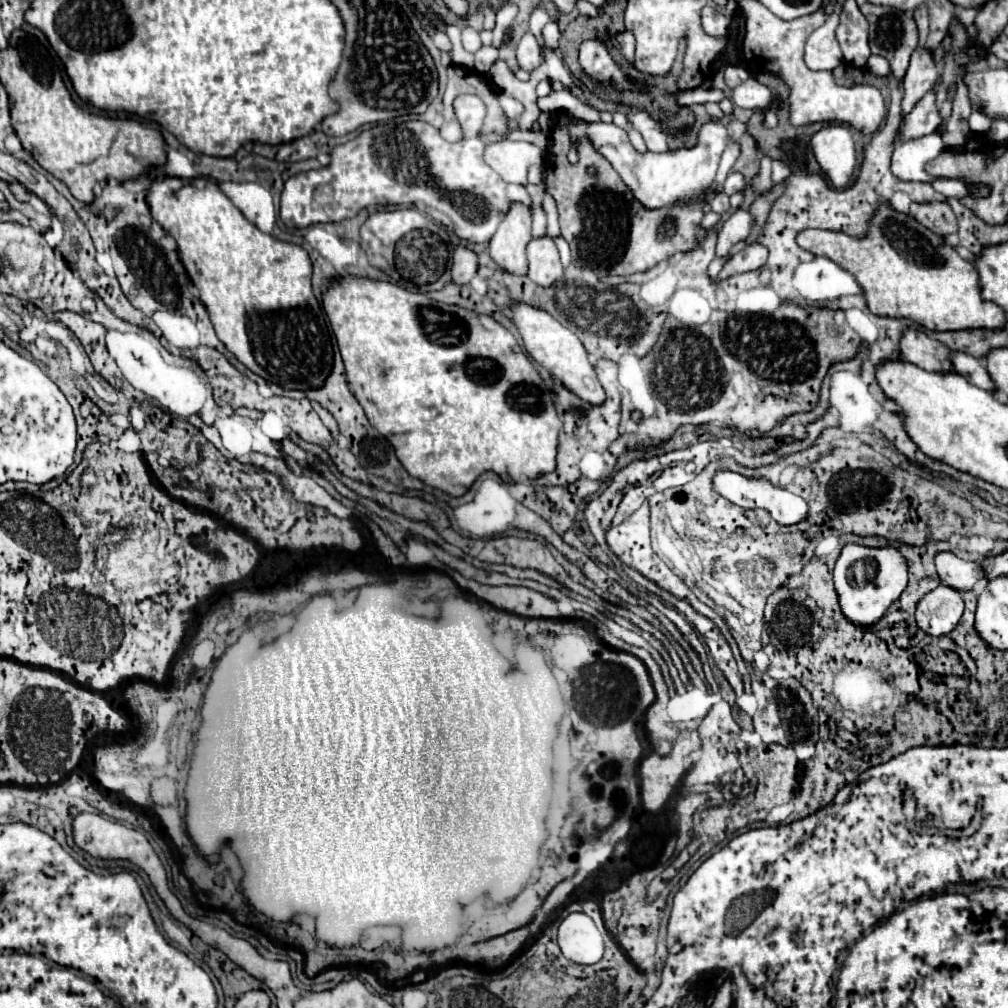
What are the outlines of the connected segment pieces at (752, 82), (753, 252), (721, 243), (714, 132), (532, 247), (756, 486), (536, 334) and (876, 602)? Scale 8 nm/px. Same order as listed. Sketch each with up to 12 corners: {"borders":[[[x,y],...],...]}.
{"borders":[[[754,75],[732,89],[732,101],[746,109],[764,109],[772,93]],[[750,243],[722,267],[718,279],[758,269],[766,263],[768,249]],[[736,209],[718,231],[716,255],[750,235],[752,217]],[[706,121],[690,149],[640,153],[606,123],[574,123],[644,207],[710,187],[728,143]],[[552,237],[526,247],[528,277],[548,287],[562,279],[562,263]],[[718,469],[712,487],[782,525],[806,519],[806,501],[766,477]],[[510,305],[528,355],[580,399],[602,403],[580,339],[544,309]],[[846,543],[834,567],[844,615],[866,627],[906,591],[896,547]]]}

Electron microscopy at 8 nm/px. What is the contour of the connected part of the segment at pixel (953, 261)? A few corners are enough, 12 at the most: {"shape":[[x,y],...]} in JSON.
{"shape":[[882,201],[864,237],[796,243],[852,273],[874,315],[1000,329],[978,275]]}

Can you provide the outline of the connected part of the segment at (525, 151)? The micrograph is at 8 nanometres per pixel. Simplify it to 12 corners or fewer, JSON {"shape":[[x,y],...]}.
{"shape":[[494,141],[484,161],[506,181],[526,185],[544,149],[526,141]]}

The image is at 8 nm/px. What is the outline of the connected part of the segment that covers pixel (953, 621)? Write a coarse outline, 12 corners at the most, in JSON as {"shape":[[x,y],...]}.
{"shape":[[936,589],[916,607],[928,635],[948,635],[960,621],[956,593]]}

